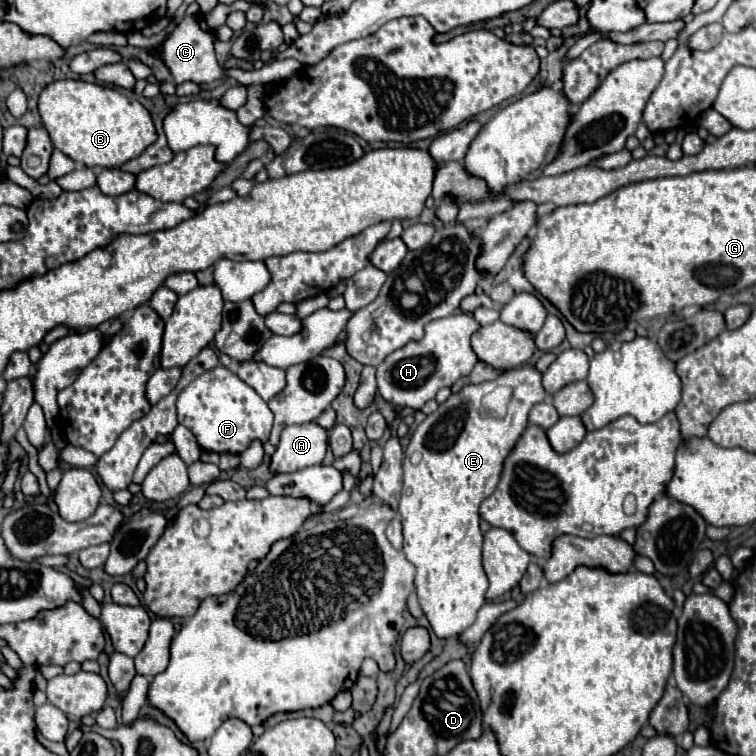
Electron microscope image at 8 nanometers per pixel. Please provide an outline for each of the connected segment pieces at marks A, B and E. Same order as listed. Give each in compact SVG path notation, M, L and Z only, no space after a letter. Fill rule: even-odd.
M316 423L290 425L282 431L280 443L270 457L272 473L300 471L322 463L326 455L326 429Z
M76 79L52 81L38 97L38 111L58 151L86 167L120 167L156 141L150 113L124 93Z
M524 365L518 369L510 369L502 373L494 381L484 383L468 383L460 391L452 393L444 403L438 405L434 413L430 413L414 431L410 445L404 457L404 487L400 497L400 515L404 527L404 553L408 561L416 567L416 591L420 605L432 625L432 631L440 639L448 639L456 633L466 631L474 619L478 609L484 605L484 593L488 589L488 579L482 565L482 543L484 535L480 531L480 503L490 497L500 481L502 463L514 451L518 439L528 427L528 413L530 409L544 401L546 393L542 389L542 375L534 371L534 367ZM498 385L514 387L514 397L508 405L508 415L504 419L490 419L482 407L482 397ZM420 453L422 459L414 467L410 465L410 455Z

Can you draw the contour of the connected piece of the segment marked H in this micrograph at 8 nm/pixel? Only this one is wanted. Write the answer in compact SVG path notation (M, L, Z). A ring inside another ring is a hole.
M454 313L444 319L436 319L426 325L420 341L410 341L406 347L390 353L378 365L378 391L380 395L398 407L420 409L428 399L434 399L442 387L452 387L458 379L470 375L478 357L472 351L470 337L478 331L480 323L470 313Z

